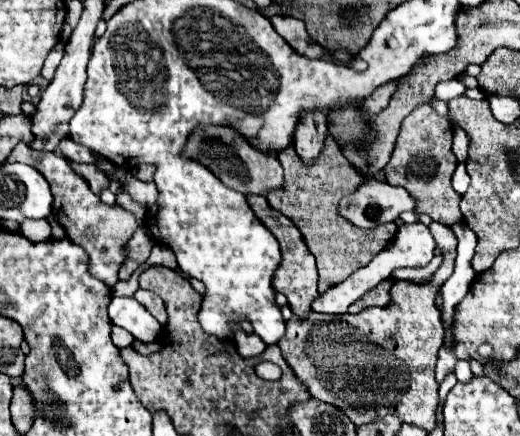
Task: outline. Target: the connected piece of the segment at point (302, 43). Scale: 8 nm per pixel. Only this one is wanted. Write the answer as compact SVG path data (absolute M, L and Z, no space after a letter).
M274 16L274 28L276 32L288 40L288 44L306 58L320 58L324 54L324 48L314 44L304 28L304 22L292 16Z

